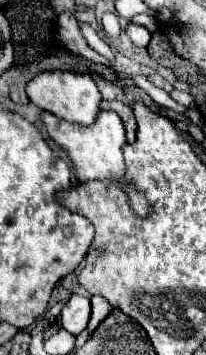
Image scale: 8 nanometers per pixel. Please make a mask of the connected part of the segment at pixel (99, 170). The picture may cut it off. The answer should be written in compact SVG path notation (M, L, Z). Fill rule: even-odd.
M101 111L97 121L91 125L91 127L81 127L81 125L75 125L75 123L69 123L69 121L63 121L51 113L43 113L43 123L45 127L49 129L49 135L51 139L61 145L71 161L75 163L75 171L77 171L77 179L79 183L87 183L87 181L107 181L113 177L113 181L117 183L117 187L121 187L127 197L129 197L129 207L133 209L133 213L137 213L137 217L147 217L149 215L149 201L147 201L147 195L145 191L133 187L129 183L129 179L125 179L125 161L123 161L123 151L121 147L127 143L125 139L125 127L119 119L117 113L113 111Z

